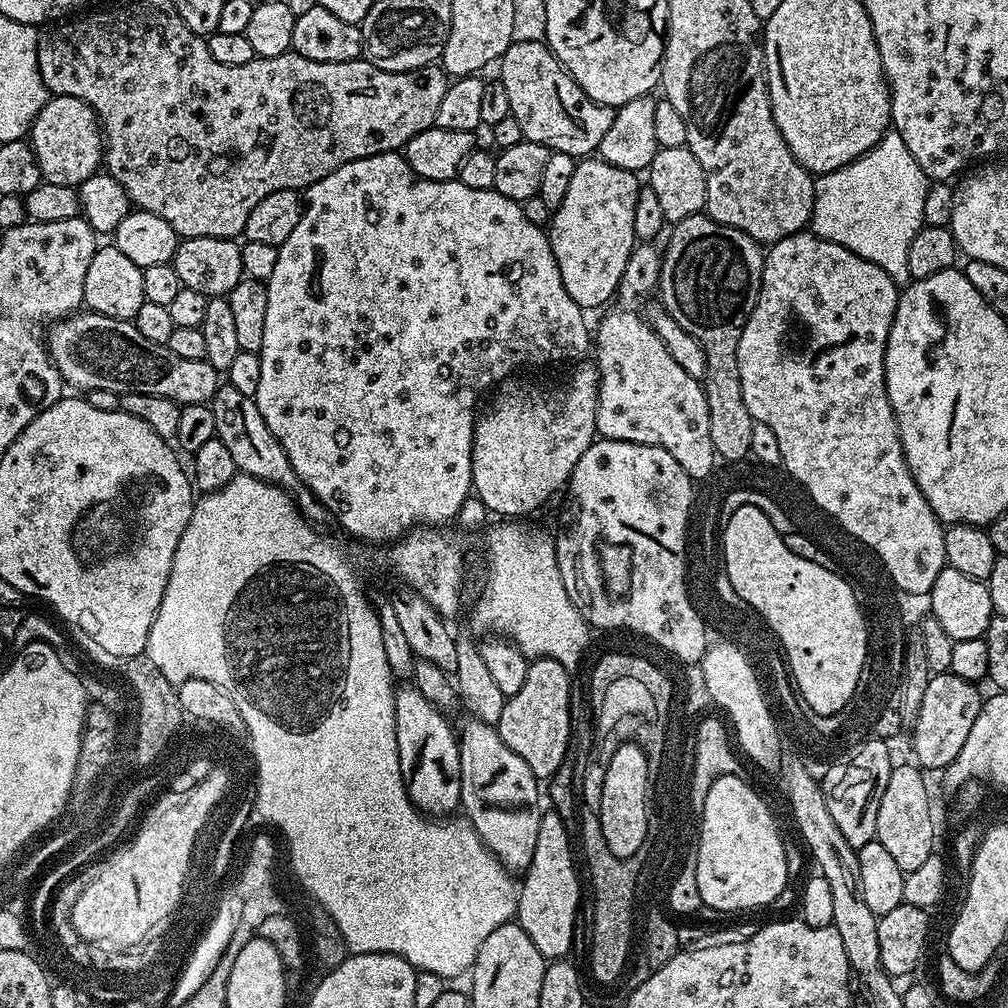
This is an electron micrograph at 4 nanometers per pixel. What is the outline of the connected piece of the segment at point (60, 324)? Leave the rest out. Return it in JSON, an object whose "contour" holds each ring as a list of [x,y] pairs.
{"contour":[[[80,310],[70,316],[65,316],[64,319],[56,321],[51,325],[46,332],[46,347],[48,355],[51,356],[52,361],[56,364],[56,369],[60,372],[60,379],[64,381],[65,385],[76,388],[84,388],[85,393],[93,392],[94,390],[110,390],[111,392],[126,393],[137,392],[138,394],[158,394],[158,398],[170,398],[175,404],[208,404],[212,399],[212,395],[216,393],[217,388],[222,383],[221,373],[217,372],[214,366],[208,364],[206,360],[199,360],[198,362],[186,362],[186,358],[178,358],[178,354],[174,354],[174,350],[170,350],[167,344],[155,344],[150,342],[150,338],[145,338],[142,334],[138,334],[135,323],[130,320],[115,320],[114,318],[106,318],[102,314],[93,312],[91,310]]]}

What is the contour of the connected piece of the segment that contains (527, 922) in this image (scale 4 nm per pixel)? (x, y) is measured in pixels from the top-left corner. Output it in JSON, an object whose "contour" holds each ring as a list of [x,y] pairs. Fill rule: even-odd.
{"contour":[[[551,810],[540,817],[538,842],[534,858],[518,888],[515,919],[522,930],[530,934],[530,942],[538,946],[545,961],[567,957],[572,948],[572,935],[576,932],[576,911],[580,908],[580,880],[576,877],[576,864],[572,861],[572,844],[562,818]]]}

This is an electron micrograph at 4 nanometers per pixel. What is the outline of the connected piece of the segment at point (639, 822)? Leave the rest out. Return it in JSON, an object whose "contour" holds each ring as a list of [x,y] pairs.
{"contour":[[[629,742],[618,746],[618,750],[614,752],[606,766],[606,778],[602,782],[602,806],[598,813],[600,836],[604,839],[603,847],[621,860],[628,858],[628,852],[636,852],[636,844],[640,844],[640,840],[646,839],[644,828],[647,826],[648,820],[649,792],[647,758],[648,755],[644,753],[644,749],[639,744]]]}

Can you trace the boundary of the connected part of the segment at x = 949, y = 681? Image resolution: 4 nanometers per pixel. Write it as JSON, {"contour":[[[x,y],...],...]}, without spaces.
{"contour":[[[950,670],[933,675],[932,681],[926,686],[926,695],[920,703],[916,722],[910,728],[910,732],[912,732],[912,752],[916,755],[914,760],[921,769],[937,768],[937,770],[943,770],[954,762],[954,758],[958,758],[958,750],[962,750],[966,737],[970,735],[970,726],[974,726],[974,718],[978,718],[980,713],[982,695],[980,696],[980,692],[976,688],[979,687],[973,681],[958,678]]]}

